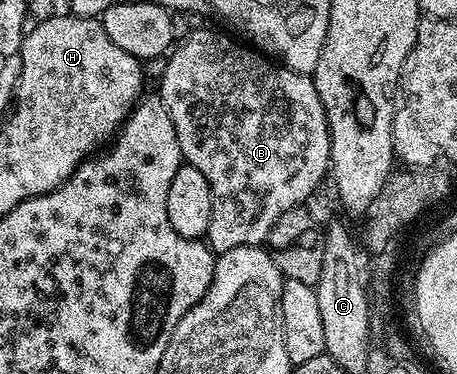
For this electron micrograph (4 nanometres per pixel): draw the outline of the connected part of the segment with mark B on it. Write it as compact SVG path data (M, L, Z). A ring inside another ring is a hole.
M211 28L190 30L188 36L178 41L175 49L168 55L167 70L159 79L159 85L161 85L159 97L171 116L171 124L175 124L175 136L179 140L182 159L188 165L199 168L199 172L203 172L203 177L207 179L207 184L211 188L211 196L213 197L211 224L207 228L205 238L209 249L213 251L214 255L227 252L231 248L260 246L268 243L269 233L275 224L275 220L279 220L279 216L283 212L308 203L307 200L312 196L313 189L324 178L326 181L327 175L330 173L329 125L325 119L325 109L319 100L319 92L315 92L315 84L312 77L307 74L300 74L294 70L288 70L286 66L270 60L256 49L242 44L236 37L230 36L228 33L225 34L220 34L219 31L211 30Z

